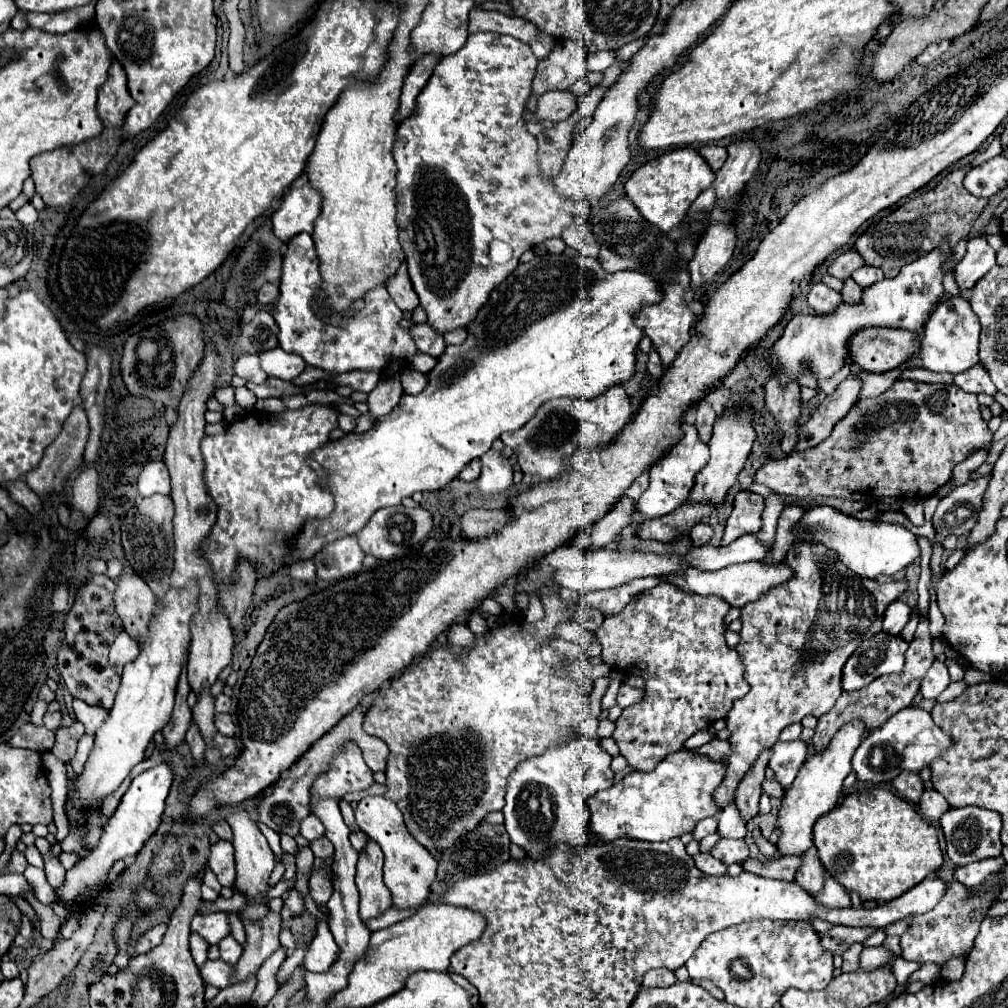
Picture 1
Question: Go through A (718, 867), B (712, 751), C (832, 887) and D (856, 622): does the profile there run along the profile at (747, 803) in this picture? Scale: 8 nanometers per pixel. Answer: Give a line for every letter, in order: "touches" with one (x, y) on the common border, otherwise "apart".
A: apart
B: apart
C: apart
D: touches (747, 771)

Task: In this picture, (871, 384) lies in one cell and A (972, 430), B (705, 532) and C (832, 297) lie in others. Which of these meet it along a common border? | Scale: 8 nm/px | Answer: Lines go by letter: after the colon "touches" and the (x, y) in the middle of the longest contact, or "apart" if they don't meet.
A: touches (881, 393)
B: apart
C: apart

